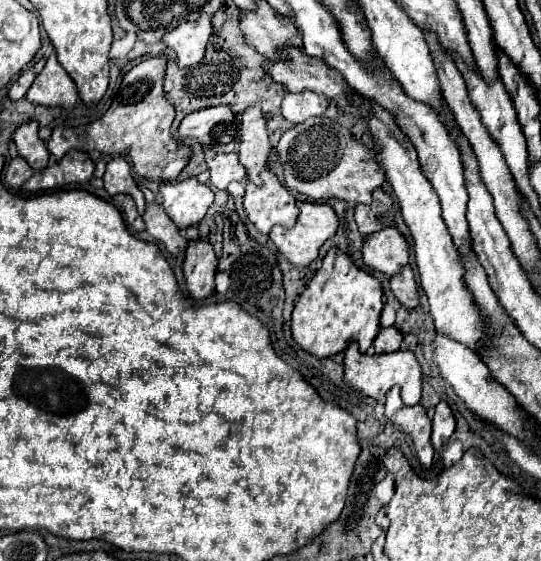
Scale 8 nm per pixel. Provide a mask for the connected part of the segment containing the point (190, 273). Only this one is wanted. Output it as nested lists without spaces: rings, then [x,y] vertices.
[[[205,239],[189,241],[183,261],[183,273],[187,291],[195,301],[201,301],[213,293],[215,269],[217,269],[217,257],[213,253],[213,245]]]

